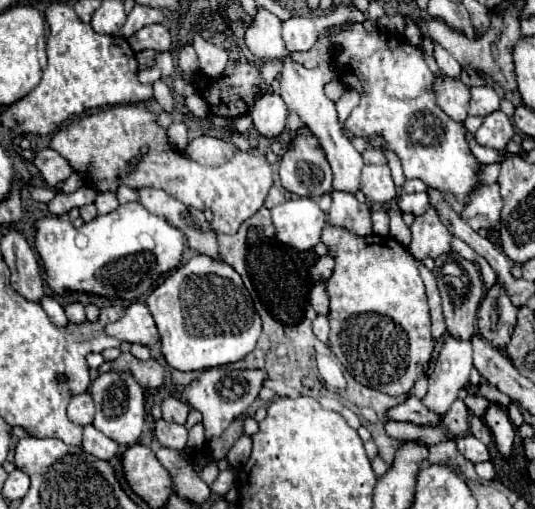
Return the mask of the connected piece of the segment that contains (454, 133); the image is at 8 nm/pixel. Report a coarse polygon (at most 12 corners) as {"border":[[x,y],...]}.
{"border":[[361,24],[333,42],[361,94],[347,130],[381,134],[407,178],[449,192],[473,230],[501,220],[467,128],[421,50]]}

